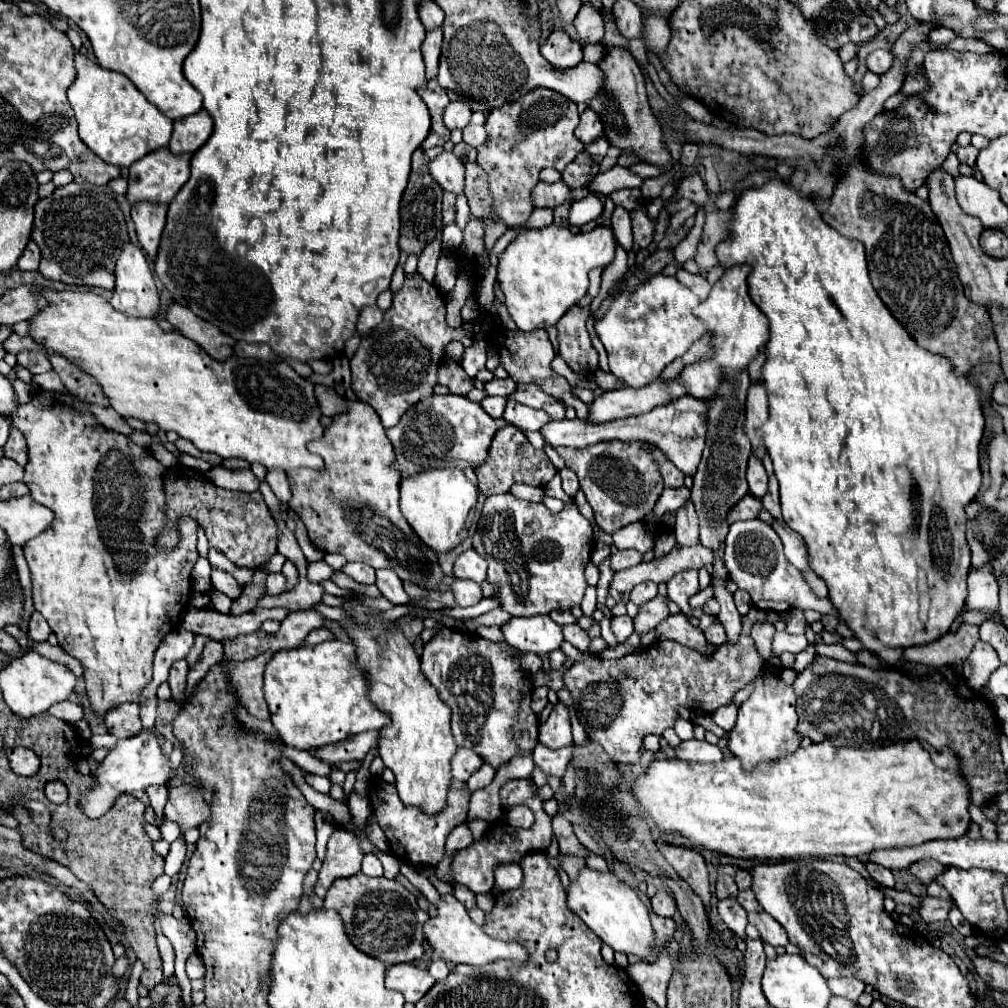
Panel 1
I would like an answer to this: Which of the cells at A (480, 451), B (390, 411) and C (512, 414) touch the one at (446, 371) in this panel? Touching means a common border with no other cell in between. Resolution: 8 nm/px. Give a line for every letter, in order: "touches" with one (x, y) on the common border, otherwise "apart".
A: touches (458, 394)
B: touches (437, 369)
C: apart

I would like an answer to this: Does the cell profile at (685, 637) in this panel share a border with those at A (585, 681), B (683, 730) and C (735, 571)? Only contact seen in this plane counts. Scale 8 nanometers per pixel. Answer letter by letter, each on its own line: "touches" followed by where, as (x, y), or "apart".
A: touches (681, 643)
B: apart
C: apart

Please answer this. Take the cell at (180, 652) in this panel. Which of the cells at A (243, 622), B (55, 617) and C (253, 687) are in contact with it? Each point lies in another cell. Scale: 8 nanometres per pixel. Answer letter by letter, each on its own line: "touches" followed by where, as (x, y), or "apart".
A: touches (187, 630)
B: touches (153, 661)
C: apart

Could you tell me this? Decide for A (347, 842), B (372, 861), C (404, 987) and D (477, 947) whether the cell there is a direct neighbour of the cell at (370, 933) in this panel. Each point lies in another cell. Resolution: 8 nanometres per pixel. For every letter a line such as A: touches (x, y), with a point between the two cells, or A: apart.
A: touches (337, 879)
B: touches (369, 875)
C: touches (401, 962)
D: touches (423, 931)

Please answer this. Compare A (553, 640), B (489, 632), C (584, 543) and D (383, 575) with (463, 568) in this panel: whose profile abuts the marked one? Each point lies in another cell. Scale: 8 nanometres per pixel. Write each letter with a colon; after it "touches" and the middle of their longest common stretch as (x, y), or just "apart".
A: apart
B: apart
C: touches (483, 558)
D: apart

